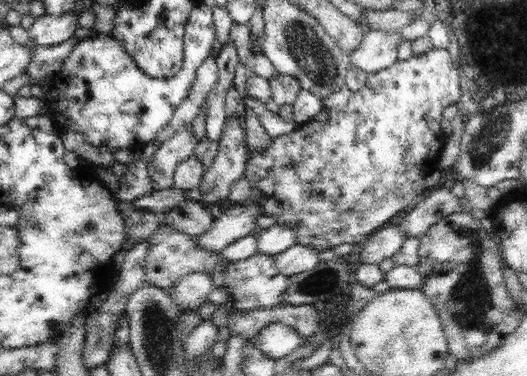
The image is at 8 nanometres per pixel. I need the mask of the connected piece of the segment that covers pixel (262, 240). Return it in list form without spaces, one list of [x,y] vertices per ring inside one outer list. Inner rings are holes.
[[[275,223],[260,232],[257,238],[257,253],[274,257],[295,244],[297,232],[297,227],[291,227],[287,223]]]

